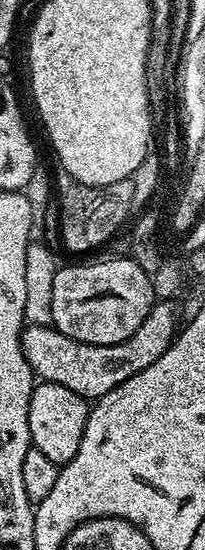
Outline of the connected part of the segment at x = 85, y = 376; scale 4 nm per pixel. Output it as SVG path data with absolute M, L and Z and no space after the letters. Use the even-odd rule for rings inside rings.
M169 300L154 301L147 320L143 320L143 324L139 324L137 331L126 342L119 344L83 344L79 340L71 340L71 336L63 336L63 332L54 330L52 326L26 325L25 329L21 331L23 356L27 356L27 364L31 364L34 375L40 381L63 384L63 388L71 388L71 392L75 392L80 398L96 400L107 392L111 392L111 388L119 388L119 384L123 384L123 380L131 380L131 376L135 376L135 372L143 372L143 368L151 368L151 364L155 364L155 360L159 360L159 356L163 356L163 352L167 352L167 348L179 333L177 310L171 303L172 301Z

